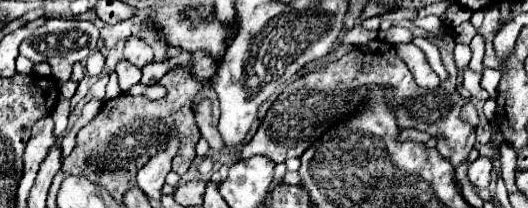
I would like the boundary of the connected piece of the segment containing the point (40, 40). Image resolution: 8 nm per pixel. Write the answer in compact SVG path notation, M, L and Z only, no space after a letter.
M47 20L43 26L39 26L33 34L29 34L21 46L19 46L19 54L33 60L35 64L39 62L47 62L53 70L53 76L61 82L69 80L71 76L71 68L75 62L83 60L89 56L89 52L95 48L99 40L99 32L93 26L93 22L89 20Z

